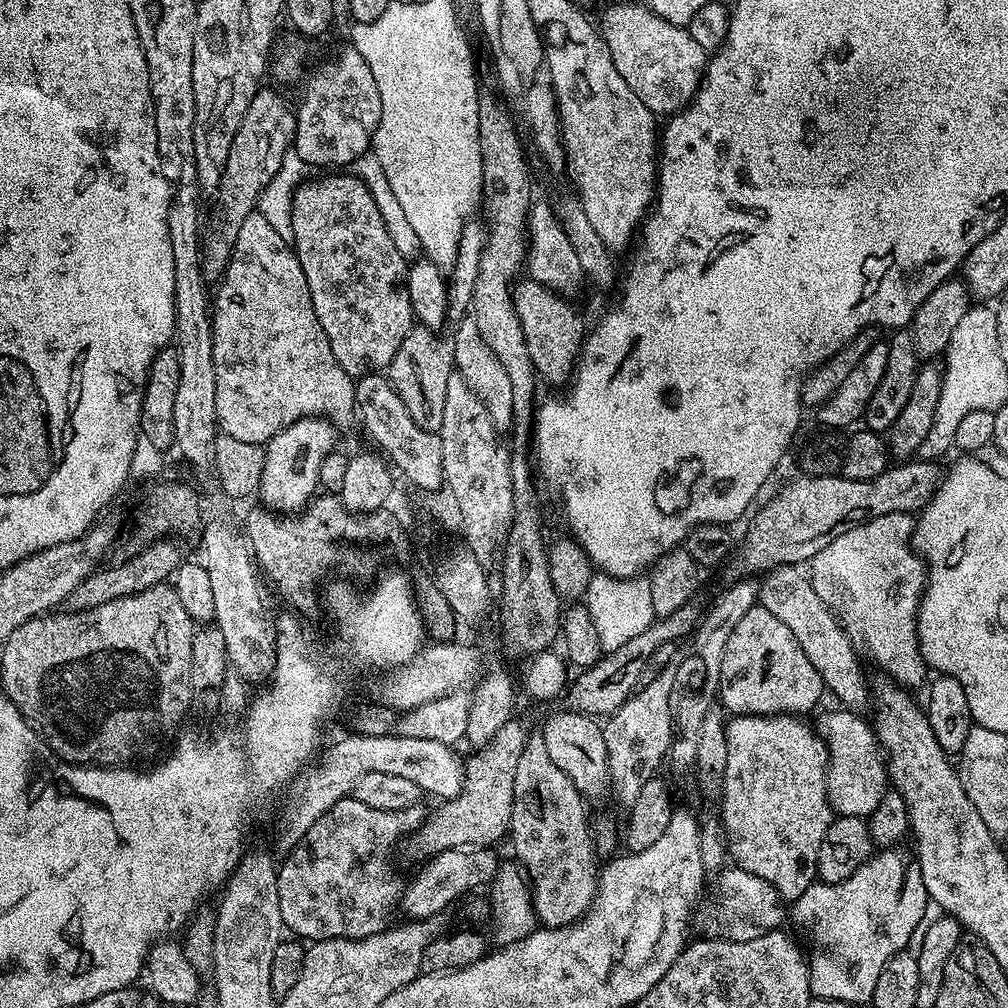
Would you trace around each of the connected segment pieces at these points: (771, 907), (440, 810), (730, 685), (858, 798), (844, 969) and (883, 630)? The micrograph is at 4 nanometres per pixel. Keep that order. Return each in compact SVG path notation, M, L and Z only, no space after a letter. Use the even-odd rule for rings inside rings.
M735 866L721 867L718 875L720 877L716 880L716 904L710 905L700 920L705 937L750 942L783 925L780 923L784 918L786 920L785 901L776 895L774 886L770 886L766 878L758 878L758 874L750 874L745 868Z
M508 720L489 744L475 749L473 756L463 761L462 791L452 800L437 803L437 808L425 815L423 826L407 837L406 845L414 855L427 858L437 856L442 850L492 846L497 843L495 840L505 839L514 806L514 773L530 735L529 729L524 729L518 720Z
M757 607L748 612L728 635L720 663L718 700L729 713L738 716L808 714L804 712L810 711L825 692L822 678L810 666L810 658L802 652L798 638L770 610Z
M843 706L835 710L826 713L818 723L818 731L828 748L828 802L833 813L868 818L890 788L886 757L873 725L860 717L863 715Z
M881 849L850 878L832 884L815 881L792 902L790 918L804 932L812 948L808 954L808 981L813 999L850 1002L853 1006L871 1003L875 983L886 962L909 947L913 932L930 901L919 863L901 850Z
M899 512L898 514L882 514L878 518L868 520L865 524L855 524L850 530L846 530L842 534L838 534L838 538L834 538L827 546L815 556L810 562L810 579L812 586L818 598L832 610L844 608L844 612L850 619L856 623L856 628L860 631L860 636L864 639L864 644L868 647L870 655L876 659L876 664L889 677L894 672L900 672L900 668L904 668L904 652L916 652L920 649L918 642L918 634L916 633L916 614L920 611L920 598L924 595L924 586L926 583L926 569L923 560L916 555L916 549L912 547L912 530L914 520L907 512Z

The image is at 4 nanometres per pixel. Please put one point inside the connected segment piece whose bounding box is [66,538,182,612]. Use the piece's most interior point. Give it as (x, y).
(152, 566)

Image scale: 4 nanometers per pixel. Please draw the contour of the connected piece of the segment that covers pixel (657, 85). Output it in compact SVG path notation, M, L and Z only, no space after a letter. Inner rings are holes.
M636 2L610 5L598 19L598 31L610 50L610 58L614 58L614 70L626 78L626 86L653 114L675 114L691 104L710 56L694 42L687 27L666 22L644 3Z

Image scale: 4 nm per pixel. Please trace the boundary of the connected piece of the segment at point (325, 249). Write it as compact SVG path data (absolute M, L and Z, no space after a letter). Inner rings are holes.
M324 174L321 180L305 179L304 183L292 195L292 238L291 245L298 262L302 266L302 274L306 274L306 286L310 286L310 298L314 302L314 314L318 314L318 322L322 322L322 330L326 330L326 338L330 338L330 350L334 350L334 358L338 358L338 366L346 370L354 378L369 376L371 372L383 373L388 364L398 354L398 346L402 346L402 338L414 327L414 317L410 306L410 296L406 294L404 273L406 261L398 250L394 250L394 242L390 242L390 234L386 231L386 222L382 222L382 214L378 214L378 206L370 194L370 190L356 175Z

